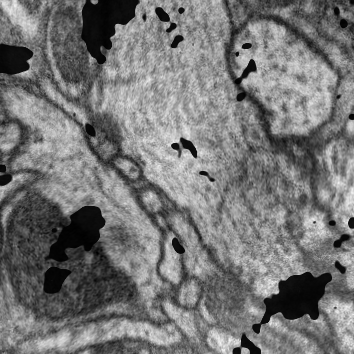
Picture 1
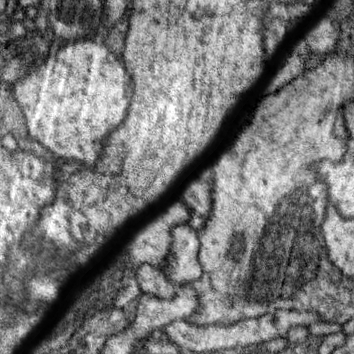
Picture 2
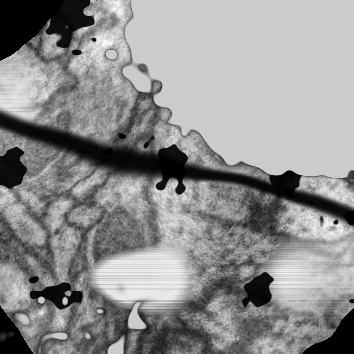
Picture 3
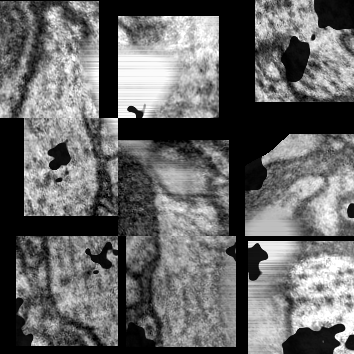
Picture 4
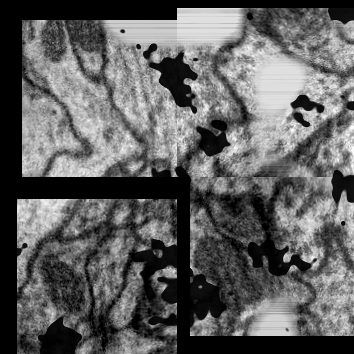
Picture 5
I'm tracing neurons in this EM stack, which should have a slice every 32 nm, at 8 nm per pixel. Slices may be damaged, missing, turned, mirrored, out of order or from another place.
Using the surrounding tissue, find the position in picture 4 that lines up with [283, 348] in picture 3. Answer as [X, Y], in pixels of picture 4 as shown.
[307, 0]

